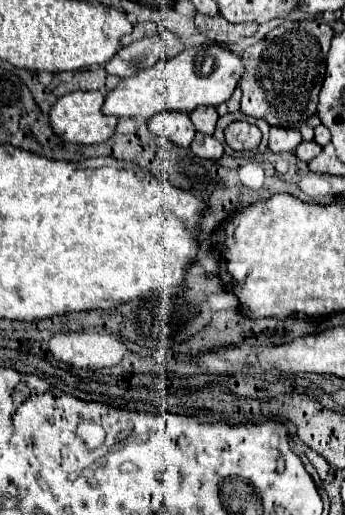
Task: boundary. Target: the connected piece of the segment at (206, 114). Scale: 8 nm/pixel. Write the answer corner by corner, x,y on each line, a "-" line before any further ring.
197,107
195,111
191,111
191,121
193,121
195,129
201,133
207,133
207,135
213,135
217,119
219,119
219,115
217,115
215,107

